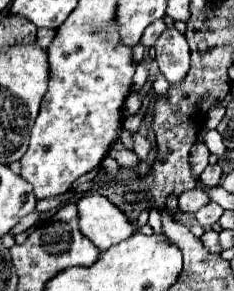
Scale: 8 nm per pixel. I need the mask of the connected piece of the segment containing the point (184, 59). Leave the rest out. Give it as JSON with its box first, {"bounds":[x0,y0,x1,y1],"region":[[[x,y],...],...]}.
{"bounds":[156,29,190,85],"region":[[[166,29],[156,45],[156,61],[160,65],[160,71],[168,79],[170,85],[178,85],[186,79],[188,67],[190,67],[190,49],[186,43],[186,37],[178,29]]]}

